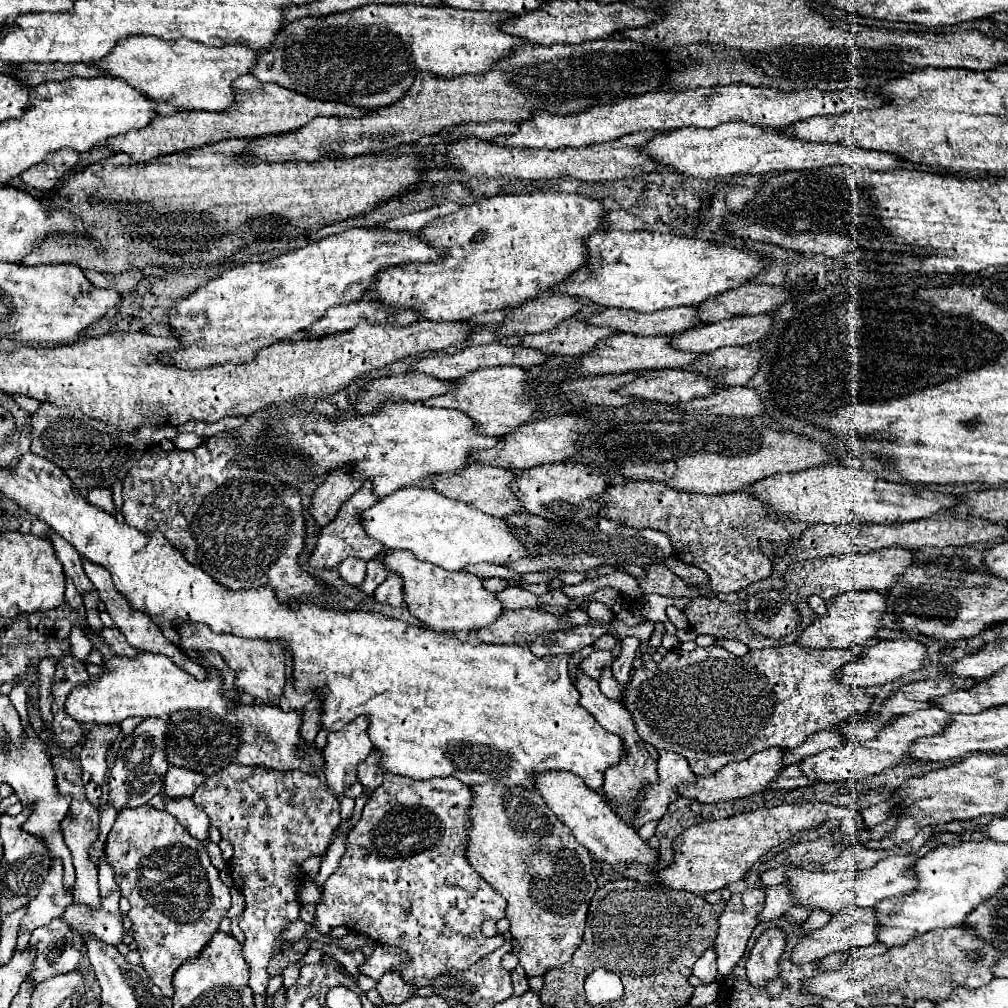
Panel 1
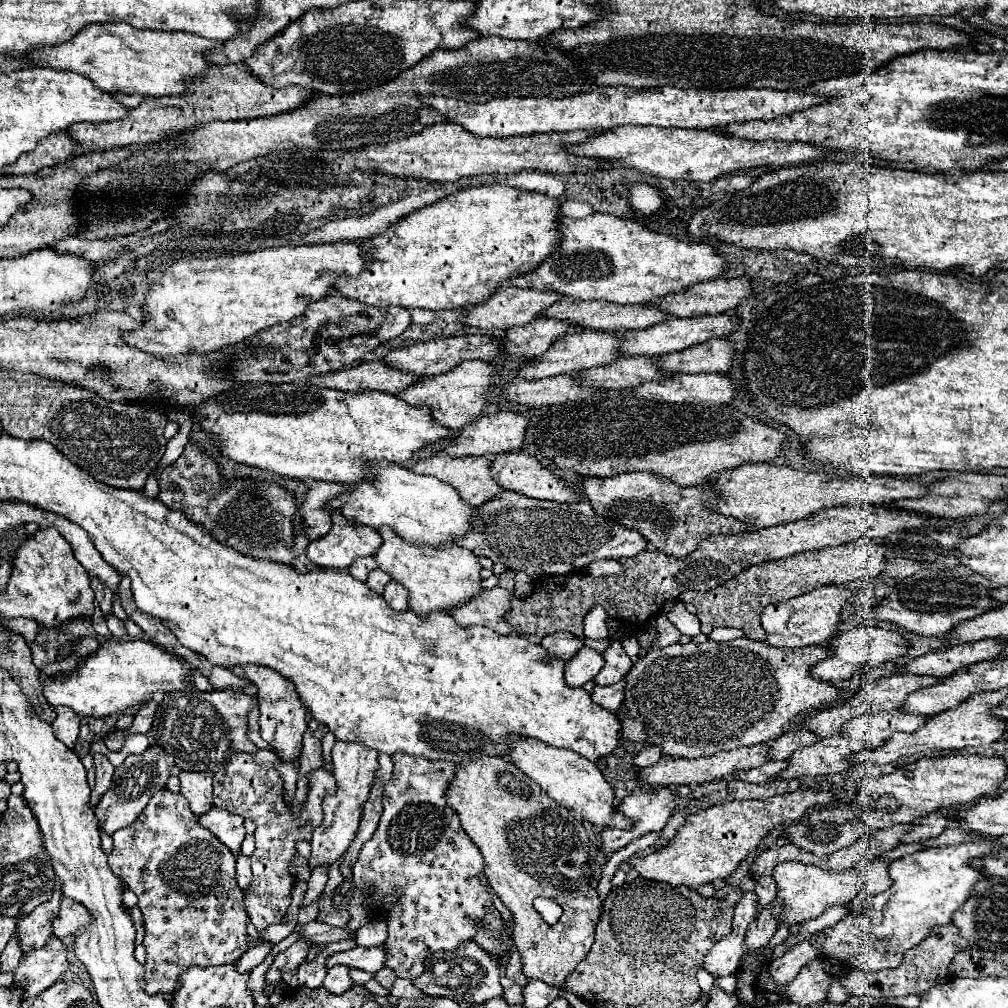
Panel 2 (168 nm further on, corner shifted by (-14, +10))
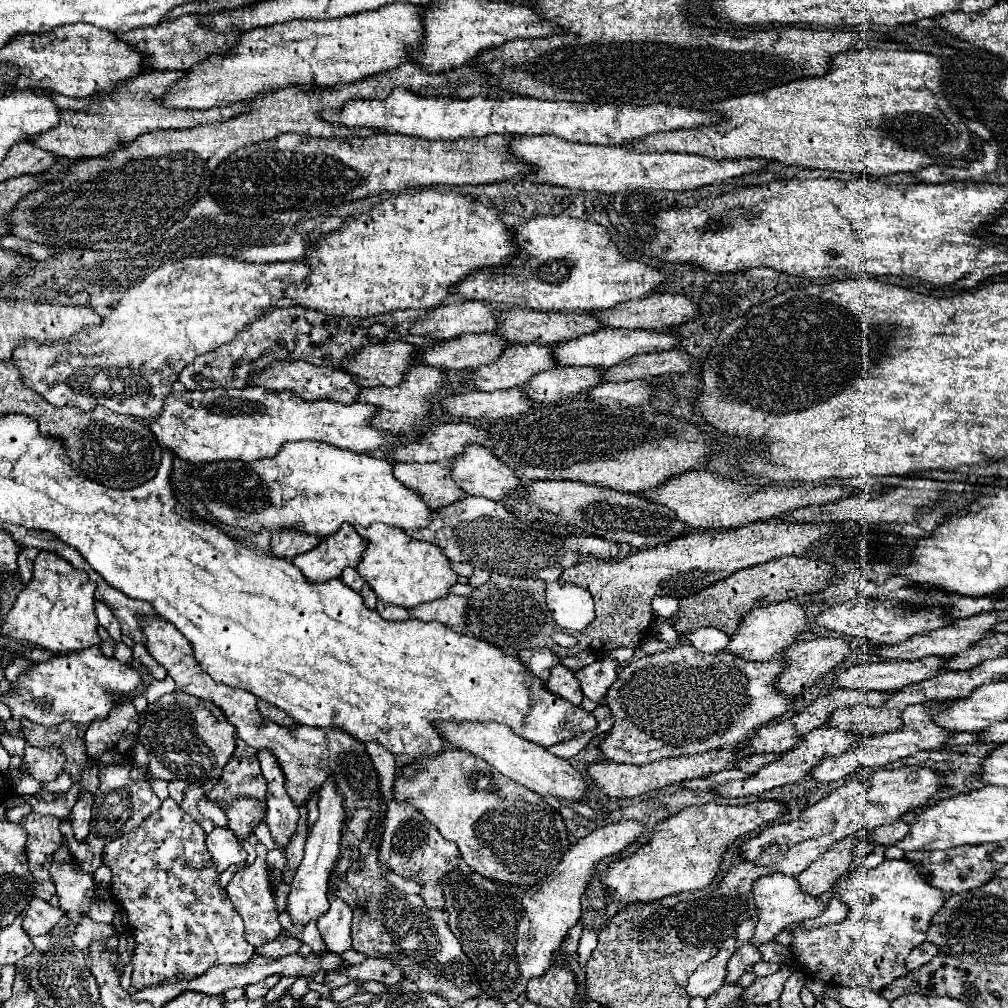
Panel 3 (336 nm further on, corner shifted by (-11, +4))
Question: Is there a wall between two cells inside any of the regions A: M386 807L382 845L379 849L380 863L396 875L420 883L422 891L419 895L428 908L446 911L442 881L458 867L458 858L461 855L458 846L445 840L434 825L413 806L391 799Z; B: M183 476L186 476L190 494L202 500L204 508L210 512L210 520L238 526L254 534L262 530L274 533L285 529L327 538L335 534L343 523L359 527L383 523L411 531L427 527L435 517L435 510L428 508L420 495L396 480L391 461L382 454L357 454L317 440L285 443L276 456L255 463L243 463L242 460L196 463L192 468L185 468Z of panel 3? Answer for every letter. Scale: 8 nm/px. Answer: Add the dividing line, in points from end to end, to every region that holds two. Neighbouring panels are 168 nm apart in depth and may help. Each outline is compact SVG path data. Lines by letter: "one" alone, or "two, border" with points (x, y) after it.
A: one
B: one

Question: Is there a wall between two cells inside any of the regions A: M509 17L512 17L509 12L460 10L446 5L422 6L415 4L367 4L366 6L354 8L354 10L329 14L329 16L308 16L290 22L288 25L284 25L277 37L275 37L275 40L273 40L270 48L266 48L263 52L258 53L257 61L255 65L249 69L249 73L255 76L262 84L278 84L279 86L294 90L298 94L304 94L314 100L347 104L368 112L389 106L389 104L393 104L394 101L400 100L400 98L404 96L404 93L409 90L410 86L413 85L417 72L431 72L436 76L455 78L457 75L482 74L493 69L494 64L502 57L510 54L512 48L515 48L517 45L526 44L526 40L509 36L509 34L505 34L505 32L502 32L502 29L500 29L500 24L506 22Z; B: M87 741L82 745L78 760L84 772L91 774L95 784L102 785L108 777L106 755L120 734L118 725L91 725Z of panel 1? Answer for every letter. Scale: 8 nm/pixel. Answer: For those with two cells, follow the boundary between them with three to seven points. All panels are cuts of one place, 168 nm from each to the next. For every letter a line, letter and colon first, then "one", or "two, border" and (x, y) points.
A: one
B: one

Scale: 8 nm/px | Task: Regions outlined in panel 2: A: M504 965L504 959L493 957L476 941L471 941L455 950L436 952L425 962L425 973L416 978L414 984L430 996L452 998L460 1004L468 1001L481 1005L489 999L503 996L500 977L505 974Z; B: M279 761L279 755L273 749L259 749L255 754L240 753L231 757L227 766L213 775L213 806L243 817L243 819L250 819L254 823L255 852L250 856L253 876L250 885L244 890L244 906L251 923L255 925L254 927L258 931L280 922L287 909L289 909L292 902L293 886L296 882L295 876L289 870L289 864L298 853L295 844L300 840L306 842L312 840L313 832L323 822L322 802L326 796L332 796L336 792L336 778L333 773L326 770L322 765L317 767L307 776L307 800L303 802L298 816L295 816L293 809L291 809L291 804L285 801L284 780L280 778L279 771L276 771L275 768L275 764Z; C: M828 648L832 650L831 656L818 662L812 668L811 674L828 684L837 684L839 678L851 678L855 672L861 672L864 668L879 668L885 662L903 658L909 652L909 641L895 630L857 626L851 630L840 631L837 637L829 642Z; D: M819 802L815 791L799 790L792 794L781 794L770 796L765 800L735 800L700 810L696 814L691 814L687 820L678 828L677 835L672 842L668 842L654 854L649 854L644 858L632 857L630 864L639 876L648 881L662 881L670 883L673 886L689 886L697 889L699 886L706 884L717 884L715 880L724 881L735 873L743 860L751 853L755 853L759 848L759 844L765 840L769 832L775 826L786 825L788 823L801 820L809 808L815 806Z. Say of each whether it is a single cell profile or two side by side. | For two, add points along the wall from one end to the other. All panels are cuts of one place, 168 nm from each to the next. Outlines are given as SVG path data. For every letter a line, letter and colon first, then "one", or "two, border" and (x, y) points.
A: one
B: one
C: one
D: one

